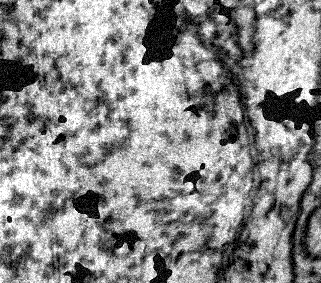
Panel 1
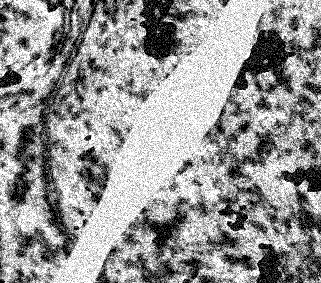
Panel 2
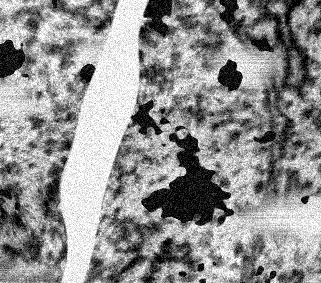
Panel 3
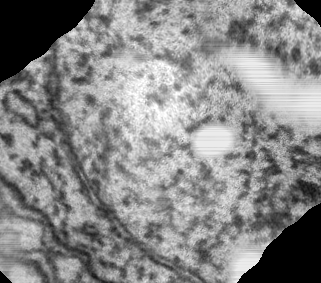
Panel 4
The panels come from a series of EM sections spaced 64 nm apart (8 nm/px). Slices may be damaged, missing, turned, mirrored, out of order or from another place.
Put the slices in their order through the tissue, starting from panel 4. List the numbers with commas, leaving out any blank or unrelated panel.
4, 1, 2, 3

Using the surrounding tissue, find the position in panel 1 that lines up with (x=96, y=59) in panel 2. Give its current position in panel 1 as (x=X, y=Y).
(x=196, y=79)

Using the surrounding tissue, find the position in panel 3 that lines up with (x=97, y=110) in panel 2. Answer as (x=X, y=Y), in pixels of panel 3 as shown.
(x=209, y=134)

